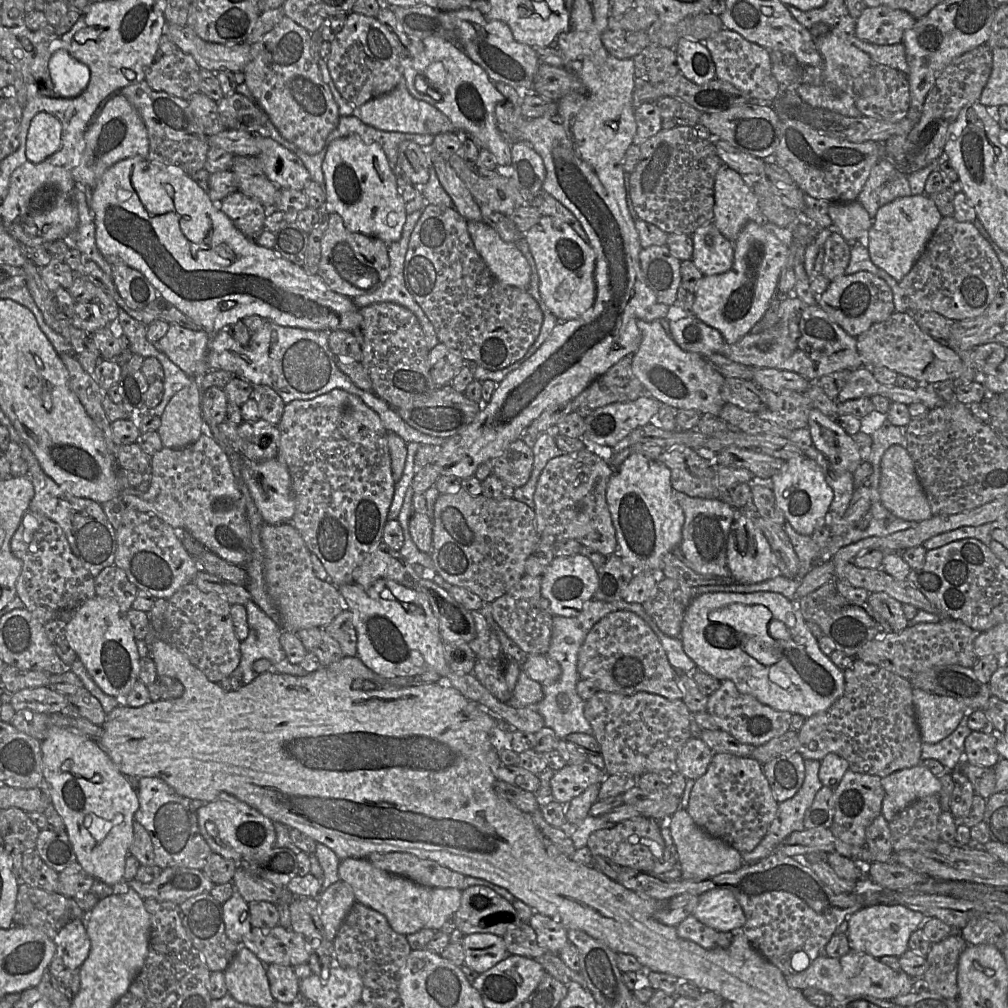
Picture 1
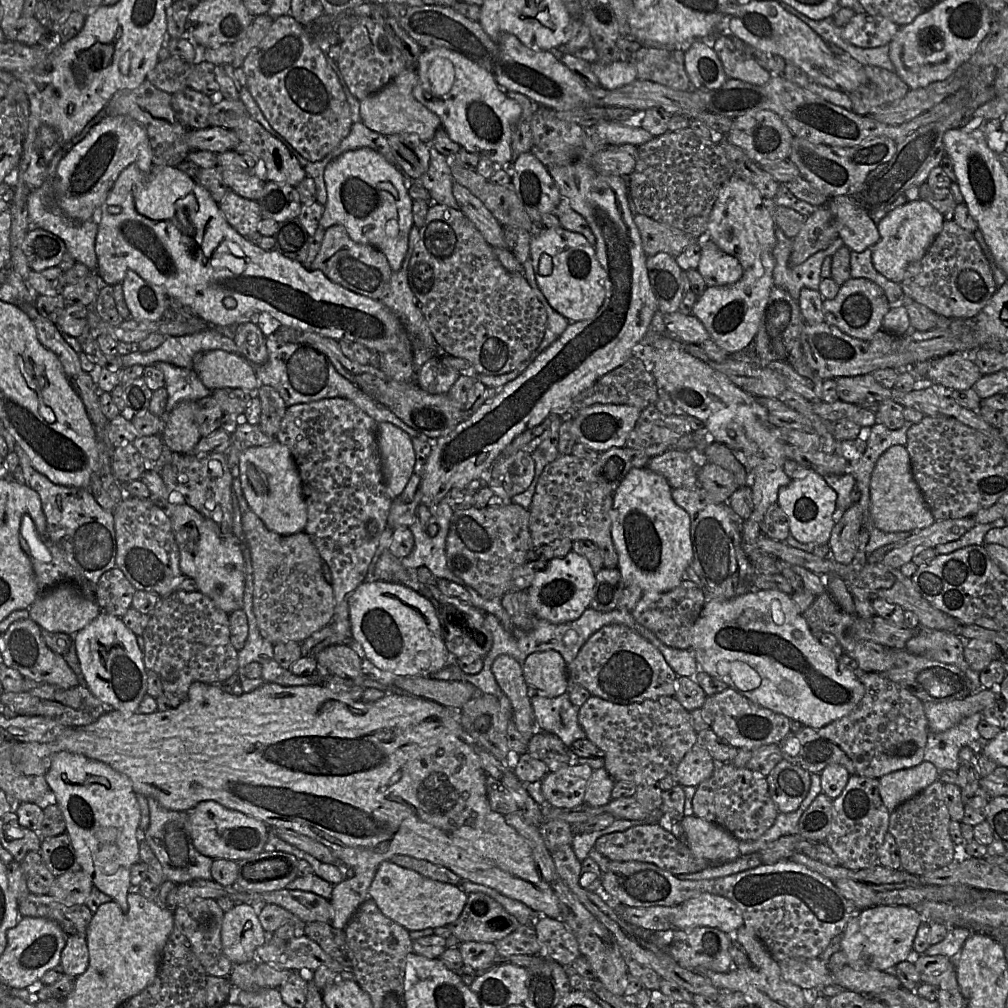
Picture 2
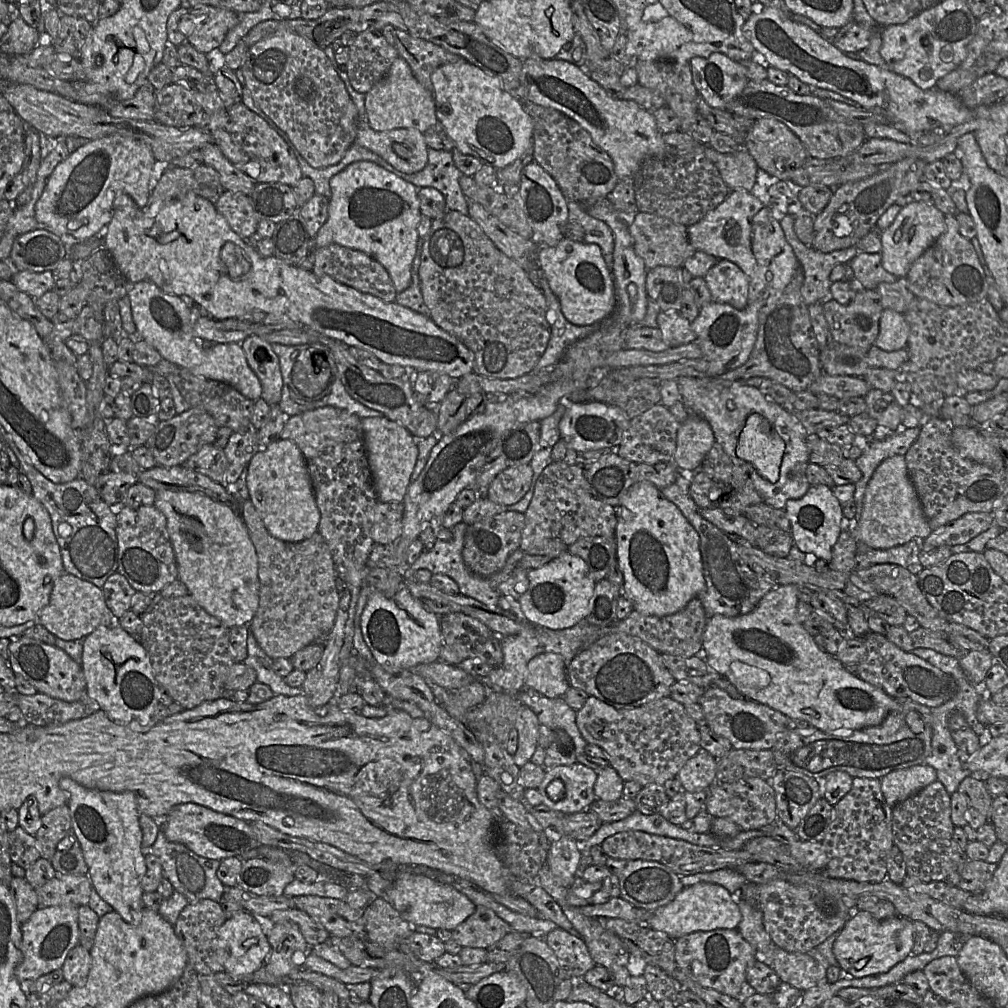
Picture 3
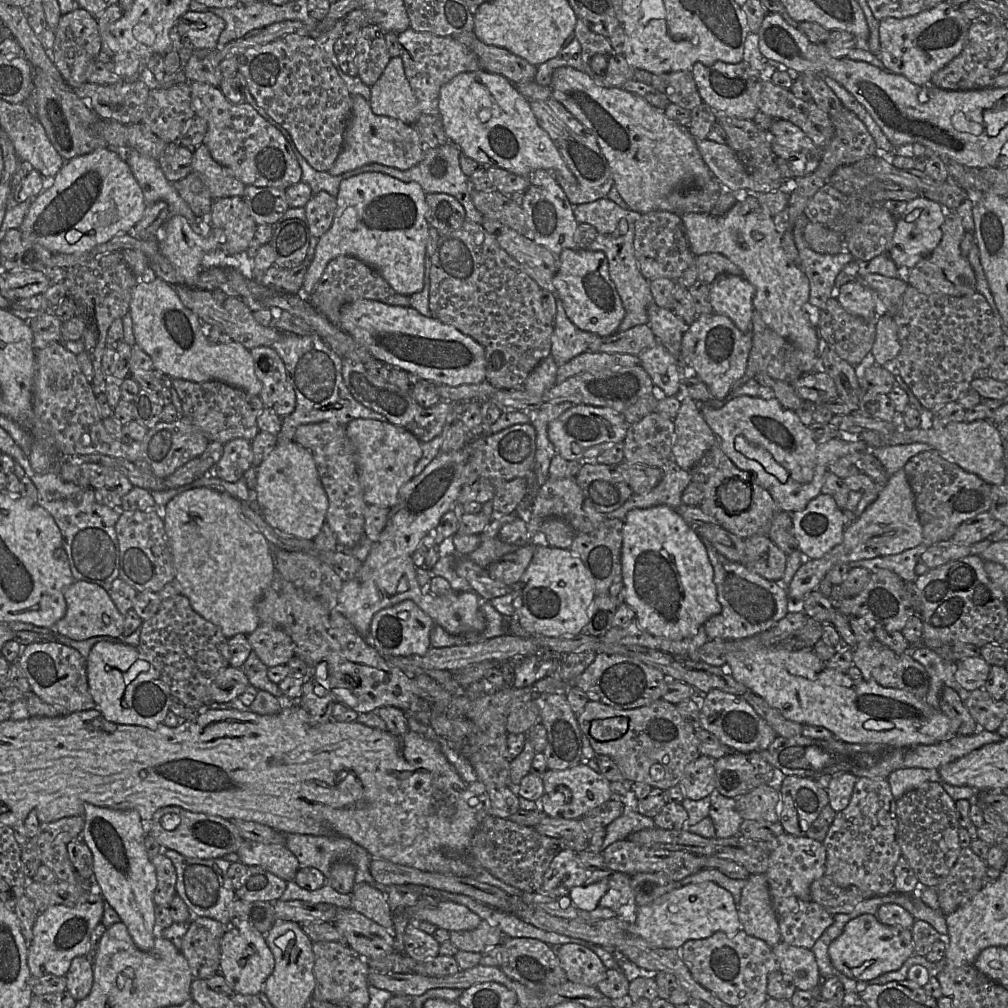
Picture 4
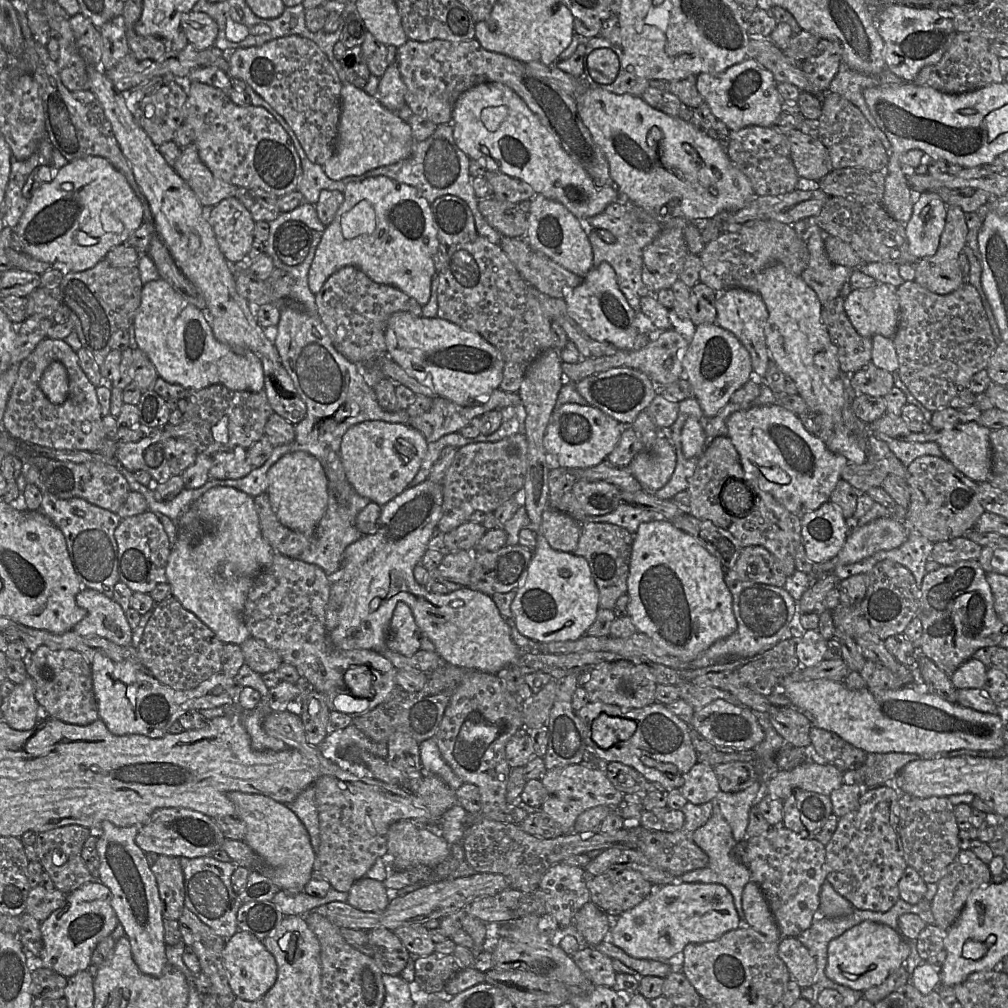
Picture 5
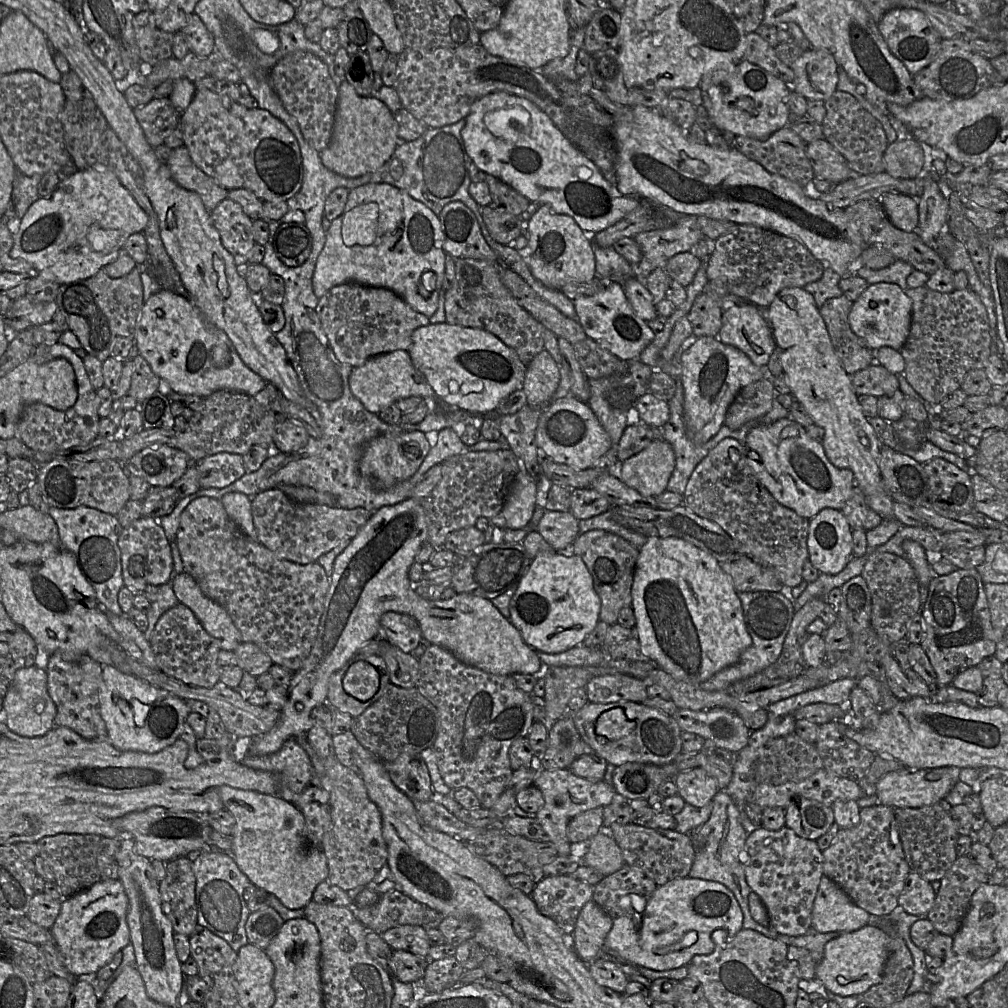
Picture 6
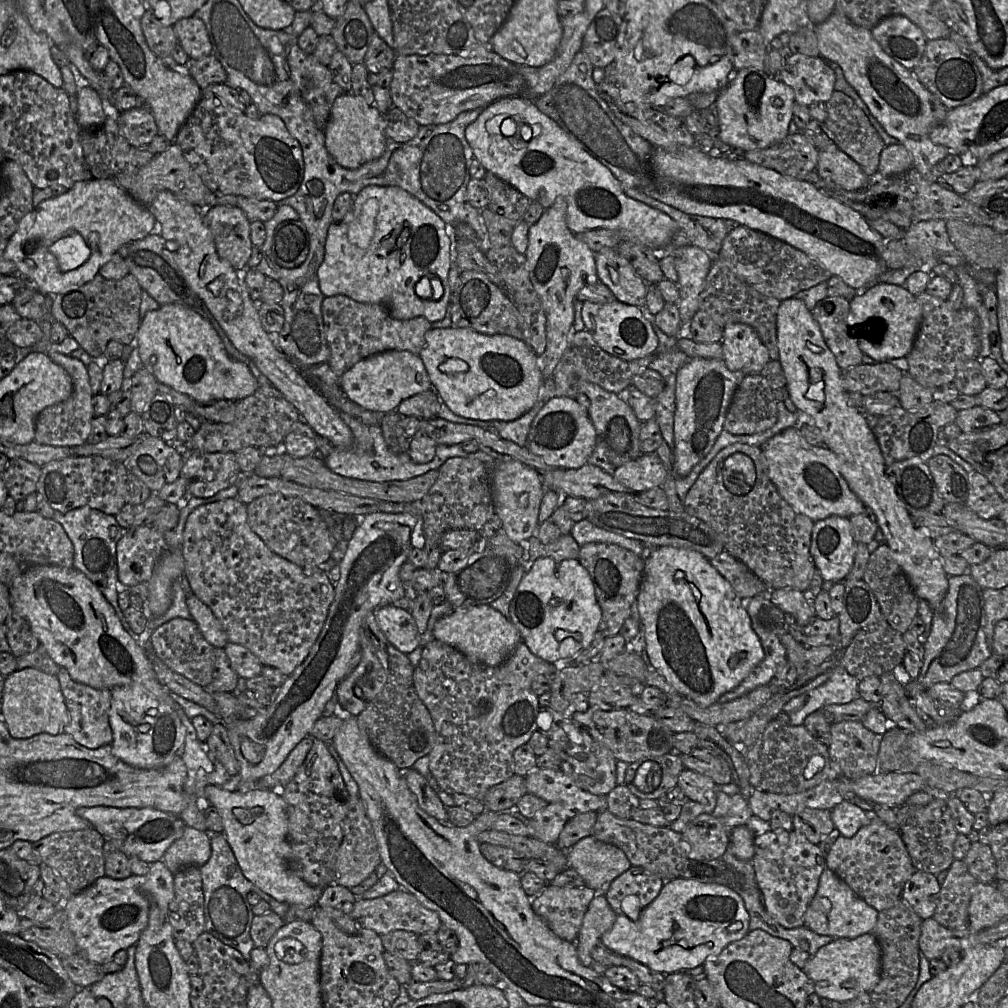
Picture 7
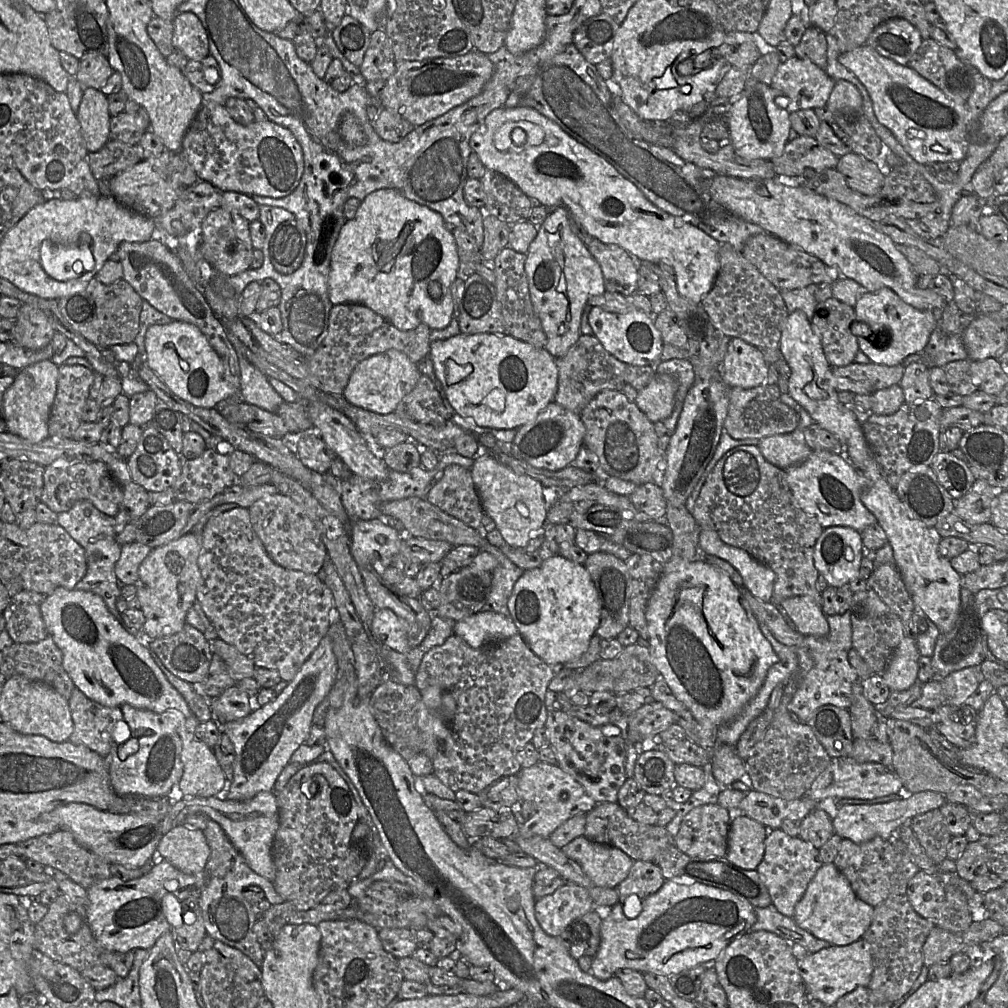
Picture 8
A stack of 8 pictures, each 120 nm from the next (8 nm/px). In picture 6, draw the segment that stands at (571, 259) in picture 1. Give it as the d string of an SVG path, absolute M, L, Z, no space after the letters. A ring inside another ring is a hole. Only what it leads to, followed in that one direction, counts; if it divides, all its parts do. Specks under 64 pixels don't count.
M606 281L605 287L596 294L578 297L572 301L578 322L586 336L619 359L638 359L654 339L654 332L647 322L636 314L618 281Z

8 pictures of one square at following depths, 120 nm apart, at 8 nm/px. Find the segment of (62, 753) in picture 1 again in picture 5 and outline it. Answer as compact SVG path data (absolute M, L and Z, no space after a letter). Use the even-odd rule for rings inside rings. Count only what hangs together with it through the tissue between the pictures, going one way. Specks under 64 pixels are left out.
M109 821L101 823L98 831L97 853L100 861L98 880L111 892L111 906L131 945L132 956L139 970L160 977L167 964L163 927L163 905L156 878L146 859L146 853L136 844L141 825L118 827Z

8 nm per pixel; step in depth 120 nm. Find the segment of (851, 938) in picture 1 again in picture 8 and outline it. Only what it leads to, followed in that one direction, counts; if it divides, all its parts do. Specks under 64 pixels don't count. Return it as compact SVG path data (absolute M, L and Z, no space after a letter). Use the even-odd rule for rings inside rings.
M863 938L846 946L830 945L799 960L801 976L811 999L833 1006L844 995L858 986L868 986L873 973L870 944Z

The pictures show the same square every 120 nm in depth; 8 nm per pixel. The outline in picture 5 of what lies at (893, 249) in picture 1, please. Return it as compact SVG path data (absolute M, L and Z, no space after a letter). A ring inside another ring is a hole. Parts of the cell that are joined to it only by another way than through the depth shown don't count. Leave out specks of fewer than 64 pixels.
M924 192L919 195L913 205L910 220L905 224L905 232L909 244L909 252L918 259L936 253L940 237L946 223L947 205L936 193Z

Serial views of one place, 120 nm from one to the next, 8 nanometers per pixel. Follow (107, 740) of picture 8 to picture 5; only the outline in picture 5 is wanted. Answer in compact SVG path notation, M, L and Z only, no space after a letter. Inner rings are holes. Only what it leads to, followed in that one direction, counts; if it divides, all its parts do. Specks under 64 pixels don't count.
M39 646L27 659L27 674L34 682L35 698L46 716L79 726L99 719L91 664L80 652Z

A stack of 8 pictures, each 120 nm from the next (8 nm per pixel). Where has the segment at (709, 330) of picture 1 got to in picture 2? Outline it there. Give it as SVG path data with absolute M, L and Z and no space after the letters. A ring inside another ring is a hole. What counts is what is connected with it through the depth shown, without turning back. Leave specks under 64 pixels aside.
M677 311L666 314L663 320L668 333L682 342L700 345L710 339L704 325L694 315Z

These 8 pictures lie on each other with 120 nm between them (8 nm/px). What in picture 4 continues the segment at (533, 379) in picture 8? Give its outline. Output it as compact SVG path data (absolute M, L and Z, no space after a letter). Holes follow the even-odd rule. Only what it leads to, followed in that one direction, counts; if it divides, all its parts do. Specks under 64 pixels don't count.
M359 299L342 307L339 328L375 359L404 370L415 379L454 387L486 380L485 351L478 342L452 325L426 317L410 306Z

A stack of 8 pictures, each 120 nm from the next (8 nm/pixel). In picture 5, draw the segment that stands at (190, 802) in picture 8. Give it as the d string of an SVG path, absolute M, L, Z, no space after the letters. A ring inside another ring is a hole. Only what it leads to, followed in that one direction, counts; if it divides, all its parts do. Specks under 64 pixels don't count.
M238 791L228 793L236 809L236 817L246 825L244 841L259 859L256 868L281 890L290 893L304 891L314 871L315 851L310 836L298 816L288 807L268 796Z

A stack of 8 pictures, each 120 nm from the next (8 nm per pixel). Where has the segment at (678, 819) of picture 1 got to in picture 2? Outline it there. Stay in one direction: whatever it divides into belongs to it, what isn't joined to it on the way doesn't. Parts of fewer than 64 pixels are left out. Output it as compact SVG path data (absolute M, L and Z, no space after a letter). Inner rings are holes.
M695 815L679 821L692 854L711 864L723 864L740 856L739 840L723 827Z

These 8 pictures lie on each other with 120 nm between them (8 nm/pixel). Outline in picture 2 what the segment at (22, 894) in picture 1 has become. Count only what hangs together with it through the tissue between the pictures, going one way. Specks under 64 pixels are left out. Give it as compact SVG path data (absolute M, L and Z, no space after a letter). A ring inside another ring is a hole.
M30 893L18 901L21 917L42 917L56 922L69 935L78 935L86 939L93 914L86 904L66 905L50 895Z

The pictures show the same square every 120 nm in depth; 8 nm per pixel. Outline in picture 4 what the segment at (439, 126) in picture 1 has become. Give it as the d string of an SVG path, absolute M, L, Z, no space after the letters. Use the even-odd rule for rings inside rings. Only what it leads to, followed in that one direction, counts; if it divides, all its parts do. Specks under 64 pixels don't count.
M392 57L379 80L371 87L369 100L376 115L414 125L422 115L418 99L406 77L401 57Z

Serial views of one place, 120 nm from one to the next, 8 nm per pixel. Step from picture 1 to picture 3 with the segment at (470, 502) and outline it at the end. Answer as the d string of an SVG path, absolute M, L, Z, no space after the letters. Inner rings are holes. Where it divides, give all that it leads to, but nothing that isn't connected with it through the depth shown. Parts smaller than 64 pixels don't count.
M506 511L469 525L465 532L462 551L466 567L474 575L487 577L501 570L508 557L518 548L525 525L525 514Z

